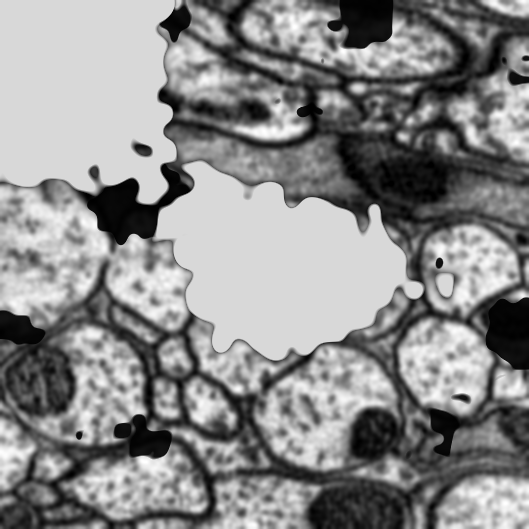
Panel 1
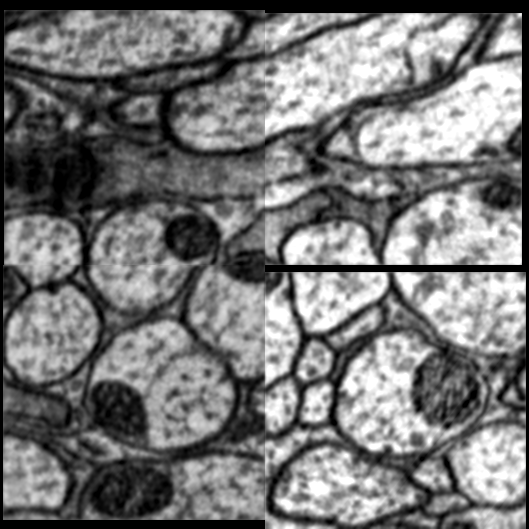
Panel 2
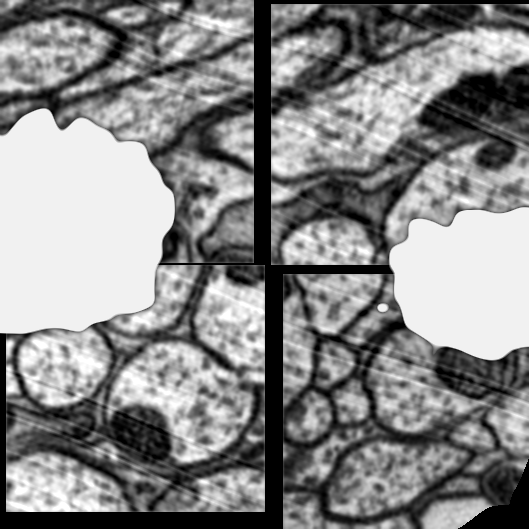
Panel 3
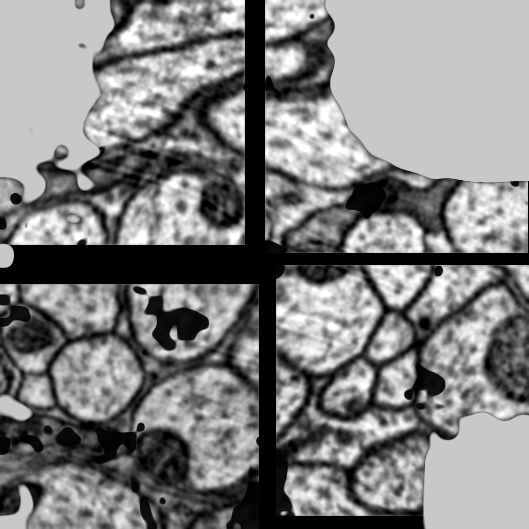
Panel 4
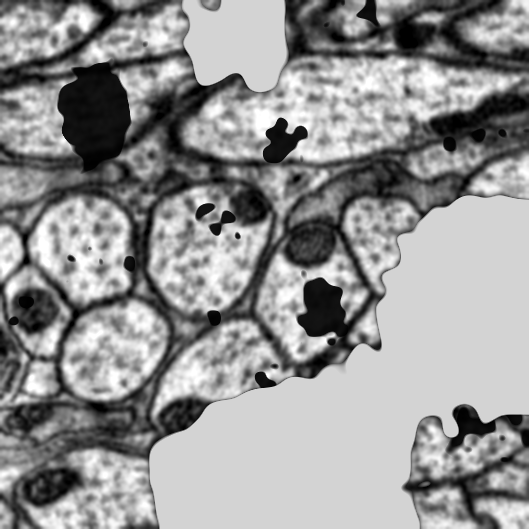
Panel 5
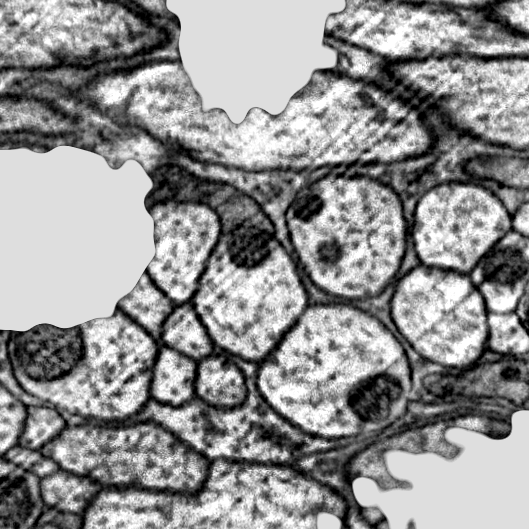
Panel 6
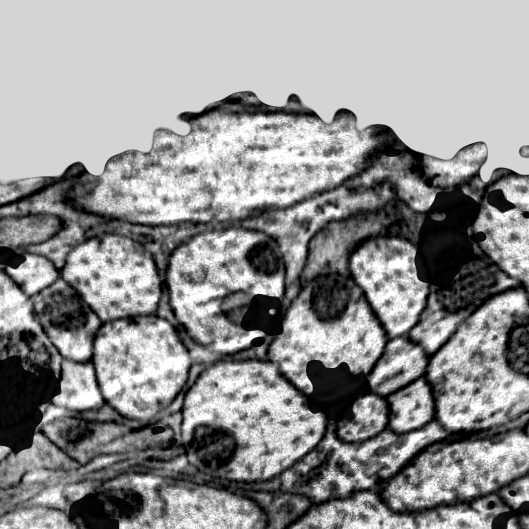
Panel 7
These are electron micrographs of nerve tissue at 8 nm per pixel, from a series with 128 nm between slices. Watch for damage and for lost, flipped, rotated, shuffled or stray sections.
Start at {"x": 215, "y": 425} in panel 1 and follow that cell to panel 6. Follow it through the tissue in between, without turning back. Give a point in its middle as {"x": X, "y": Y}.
{"x": 218, "y": 382}

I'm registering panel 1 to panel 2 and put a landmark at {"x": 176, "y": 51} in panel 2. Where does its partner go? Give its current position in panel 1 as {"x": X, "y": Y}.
{"x": 334, "y": 55}

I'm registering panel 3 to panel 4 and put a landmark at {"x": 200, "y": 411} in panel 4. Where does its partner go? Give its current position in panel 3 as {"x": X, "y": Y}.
{"x": 181, "y": 385}

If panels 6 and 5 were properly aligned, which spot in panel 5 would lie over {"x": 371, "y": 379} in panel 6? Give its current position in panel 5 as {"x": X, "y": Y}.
{"x": 202, "y": 400}

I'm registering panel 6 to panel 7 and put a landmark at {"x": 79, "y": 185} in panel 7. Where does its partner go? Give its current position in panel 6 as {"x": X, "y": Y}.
{"x": 479, "y": 129}

